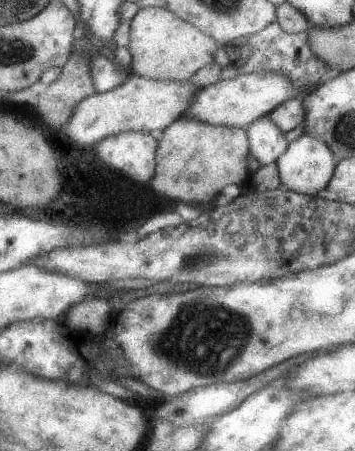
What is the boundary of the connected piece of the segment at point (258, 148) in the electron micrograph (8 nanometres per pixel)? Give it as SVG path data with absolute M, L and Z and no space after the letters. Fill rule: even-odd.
M265 116L253 120L245 129L249 153L259 167L265 167L285 153L288 143L275 123Z

